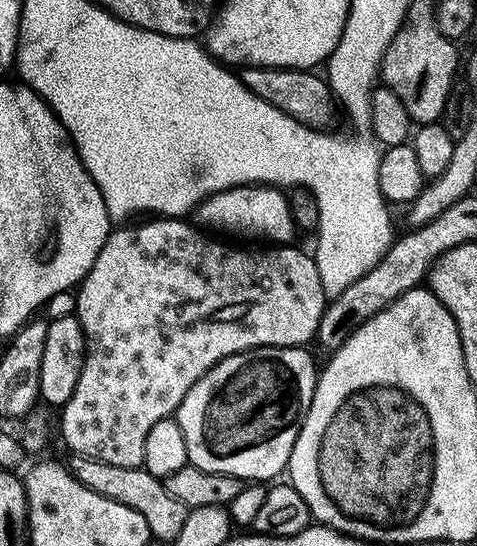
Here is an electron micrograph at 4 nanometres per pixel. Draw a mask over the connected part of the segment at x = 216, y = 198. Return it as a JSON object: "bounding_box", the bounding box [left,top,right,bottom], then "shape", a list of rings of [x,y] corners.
{"bounding_box":[194,186,296,245],"shape":[[[236,186],[206,198],[196,207],[194,219],[199,226],[216,233],[228,231],[246,237],[266,239],[268,241],[265,242],[276,245],[286,245],[296,235],[296,228],[291,202],[281,193],[283,192],[275,186]]]}

